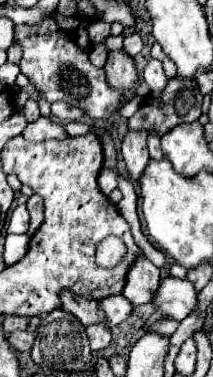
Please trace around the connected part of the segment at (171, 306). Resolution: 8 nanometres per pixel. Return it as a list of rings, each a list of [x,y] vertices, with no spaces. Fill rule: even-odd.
[[[165,276],[159,280],[157,290],[153,292],[151,304],[161,310],[167,318],[183,320],[197,302],[197,294],[189,280],[179,280],[173,276]]]

